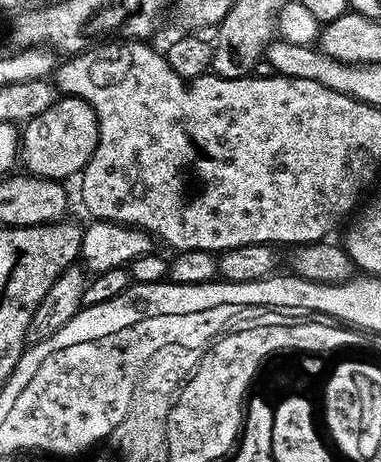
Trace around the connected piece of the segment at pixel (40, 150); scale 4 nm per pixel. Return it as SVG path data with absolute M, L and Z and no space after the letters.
M60 97L44 113L29 119L22 127L19 162L32 176L63 180L83 172L98 145L98 117L85 99Z

